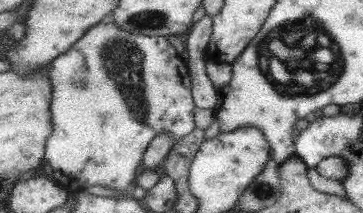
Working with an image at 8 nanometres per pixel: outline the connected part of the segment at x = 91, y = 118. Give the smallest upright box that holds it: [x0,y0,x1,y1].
[45,21,195,192]

